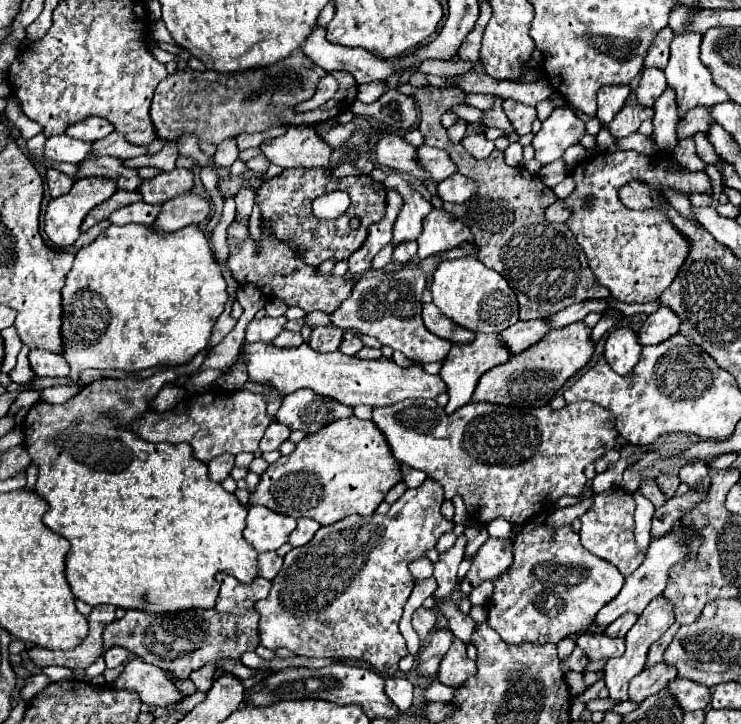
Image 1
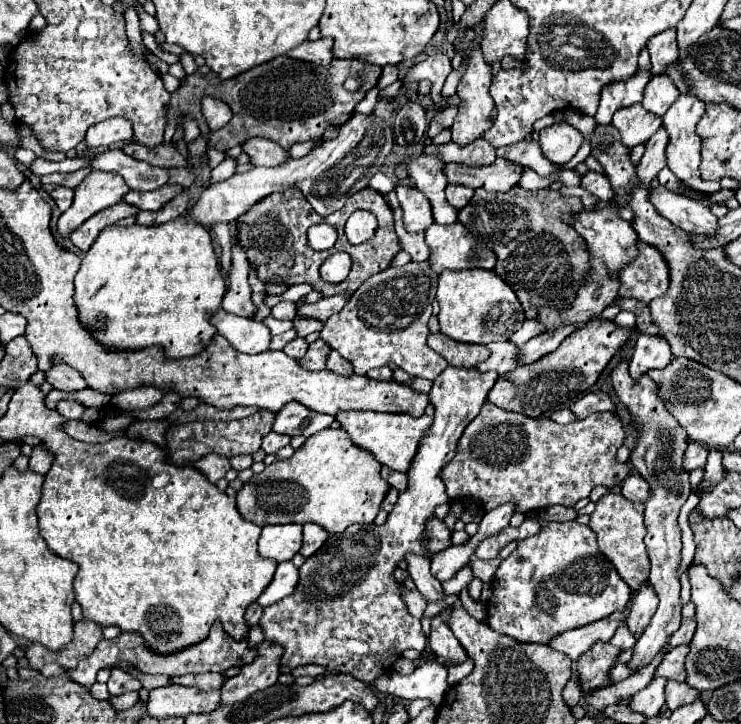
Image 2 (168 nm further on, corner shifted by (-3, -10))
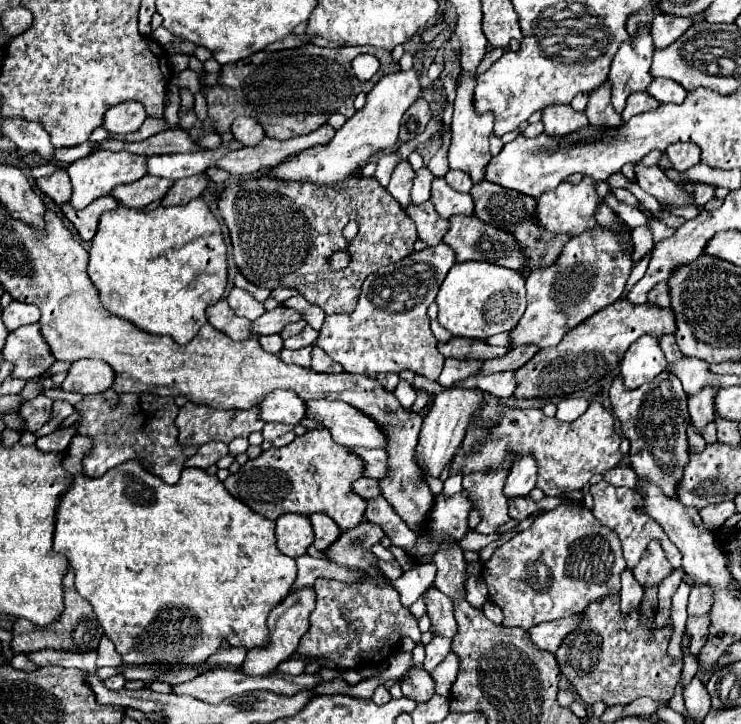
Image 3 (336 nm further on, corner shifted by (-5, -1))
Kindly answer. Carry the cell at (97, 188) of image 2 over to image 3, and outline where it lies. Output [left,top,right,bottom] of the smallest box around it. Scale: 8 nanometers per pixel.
[67,151,147,209]

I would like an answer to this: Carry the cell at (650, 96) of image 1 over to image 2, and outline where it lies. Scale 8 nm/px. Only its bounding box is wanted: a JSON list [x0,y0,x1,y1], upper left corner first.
[641,74,679,116]

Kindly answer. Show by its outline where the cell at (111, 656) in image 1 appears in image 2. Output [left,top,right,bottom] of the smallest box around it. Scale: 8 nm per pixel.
[107,666,141,696]

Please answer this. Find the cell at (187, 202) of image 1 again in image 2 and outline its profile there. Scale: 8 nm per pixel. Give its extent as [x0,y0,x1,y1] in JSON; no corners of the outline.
[181,100,393,226]

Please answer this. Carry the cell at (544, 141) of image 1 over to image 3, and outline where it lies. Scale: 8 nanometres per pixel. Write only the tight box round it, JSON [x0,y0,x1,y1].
[543,105,587,135]

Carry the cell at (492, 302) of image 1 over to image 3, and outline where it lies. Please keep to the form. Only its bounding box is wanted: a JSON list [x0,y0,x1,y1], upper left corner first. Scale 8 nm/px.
[435,261,525,339]

